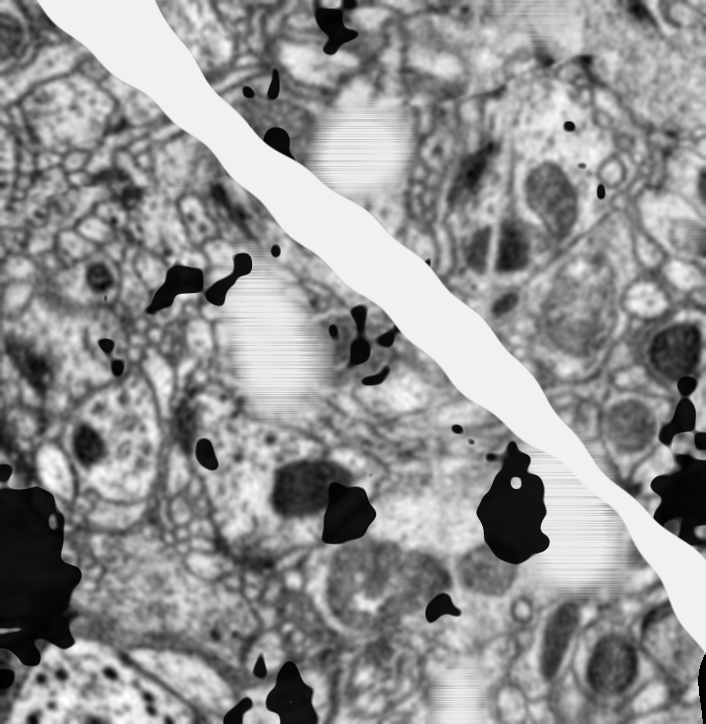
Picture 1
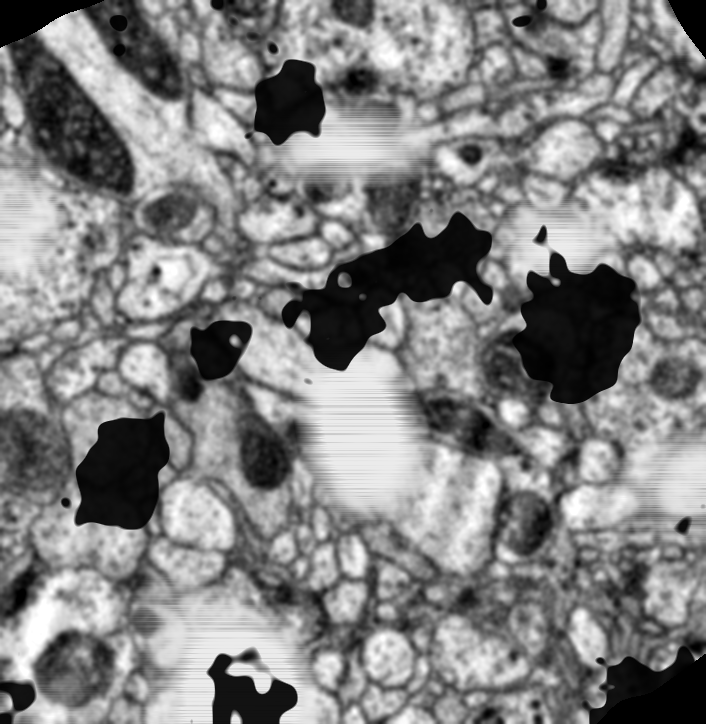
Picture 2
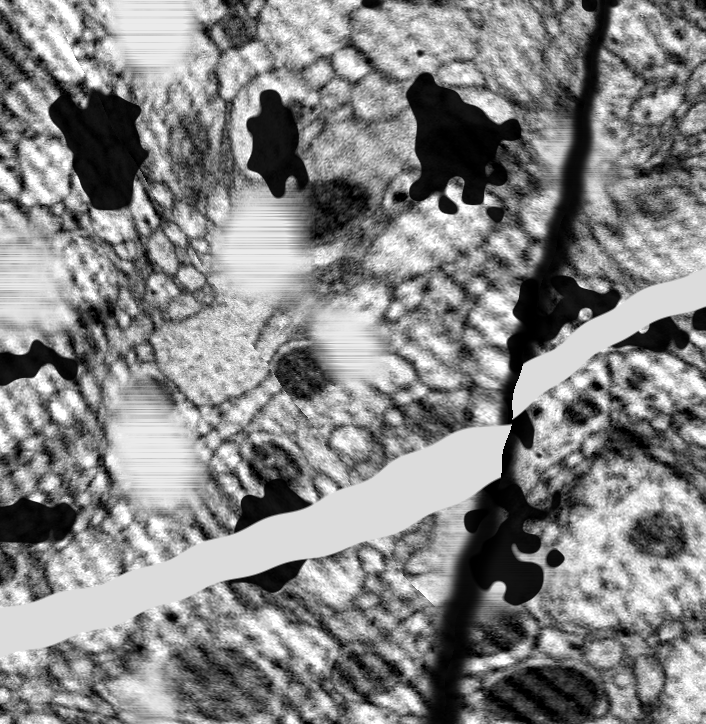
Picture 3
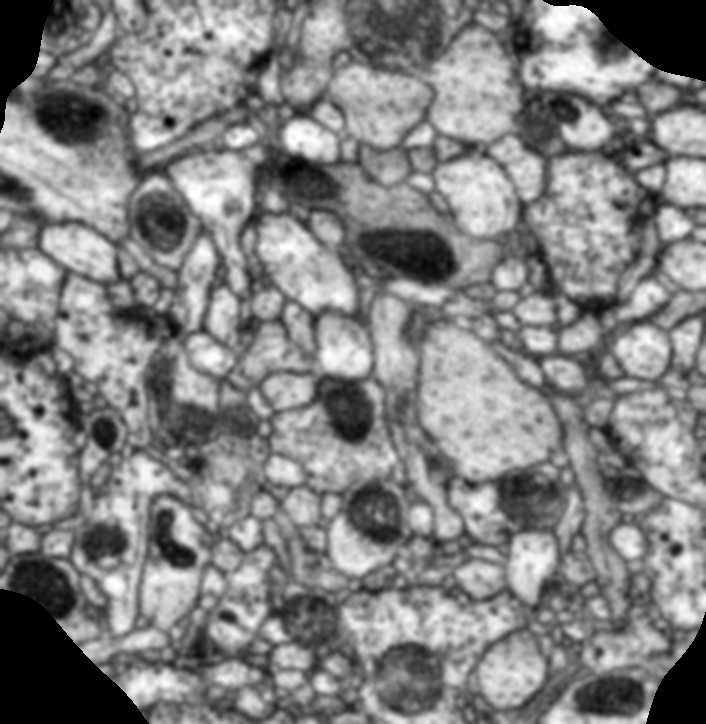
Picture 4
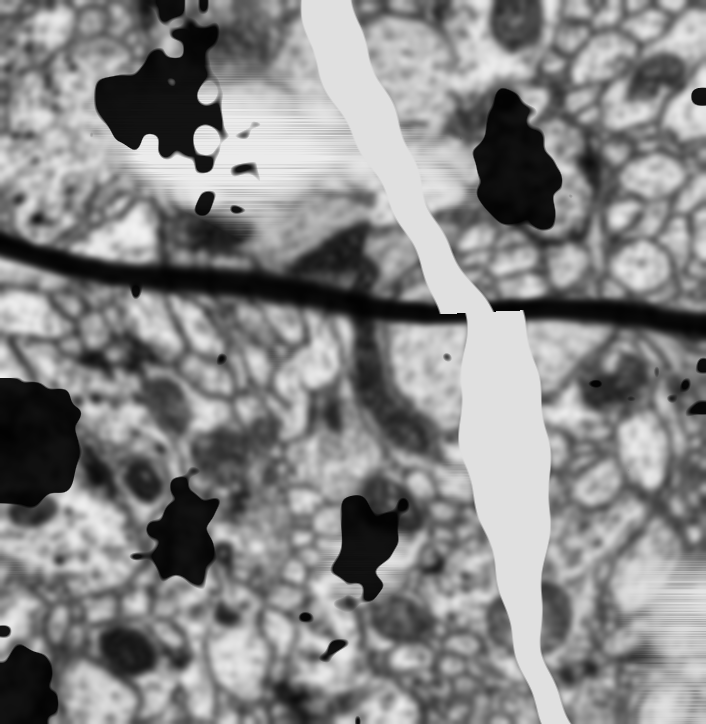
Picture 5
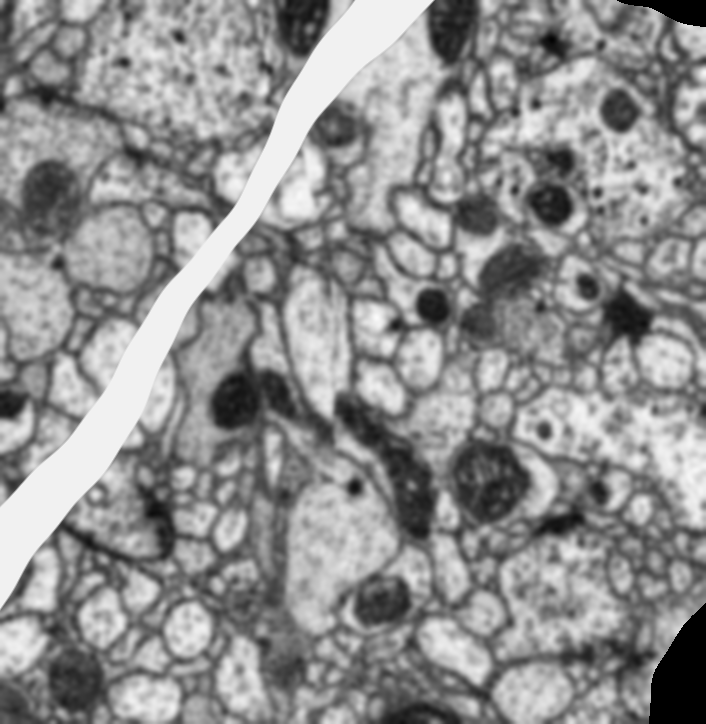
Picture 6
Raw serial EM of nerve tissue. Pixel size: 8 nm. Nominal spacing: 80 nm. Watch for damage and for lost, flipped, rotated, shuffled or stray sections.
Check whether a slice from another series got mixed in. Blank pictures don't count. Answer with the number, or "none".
1

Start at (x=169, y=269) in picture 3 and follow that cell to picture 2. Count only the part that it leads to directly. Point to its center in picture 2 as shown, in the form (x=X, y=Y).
(x=345, y=601)

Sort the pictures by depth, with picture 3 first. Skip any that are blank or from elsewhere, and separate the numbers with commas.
3, 4, 5, 2, 6

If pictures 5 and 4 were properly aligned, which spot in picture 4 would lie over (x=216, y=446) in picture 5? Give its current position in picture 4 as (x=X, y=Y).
(x=189, y=414)

